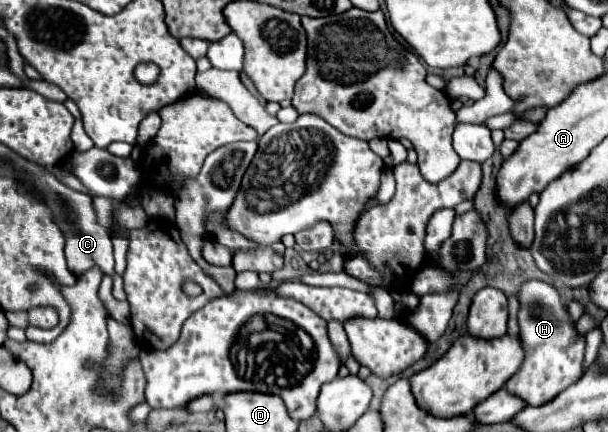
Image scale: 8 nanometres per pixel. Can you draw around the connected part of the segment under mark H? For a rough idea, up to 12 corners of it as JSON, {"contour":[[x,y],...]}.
{"contour":[[554,286],[520,290],[522,368],[506,388],[540,406],[582,376],[578,336]]}

